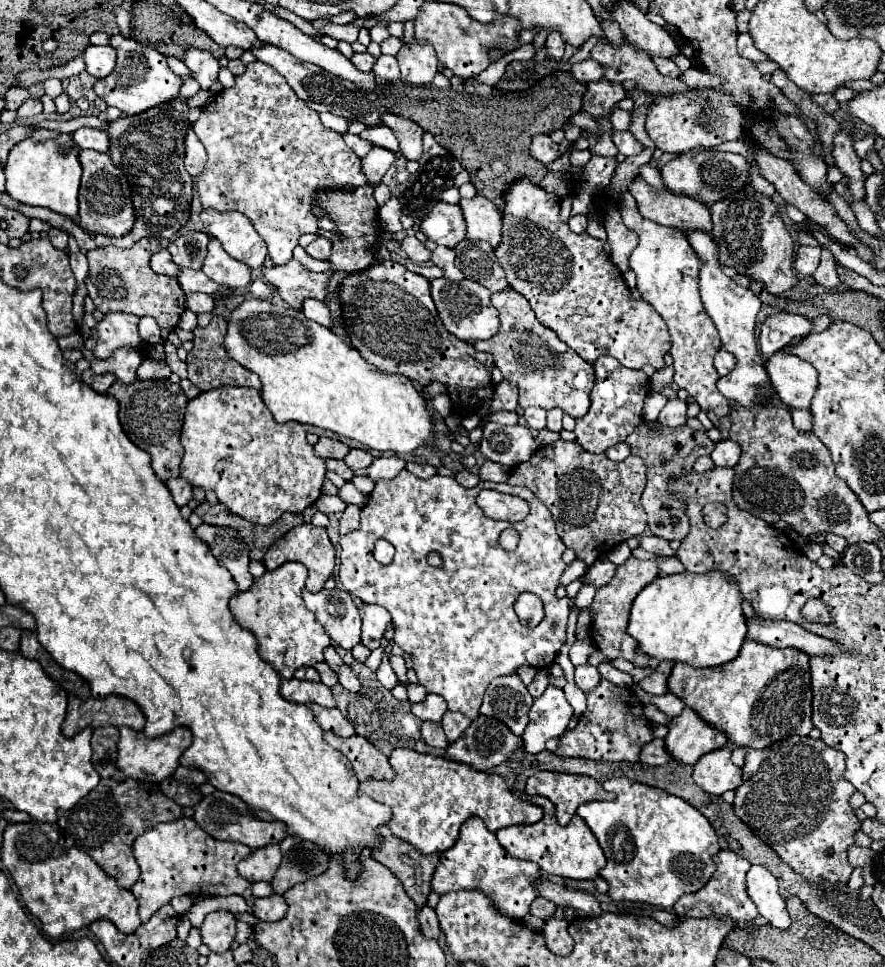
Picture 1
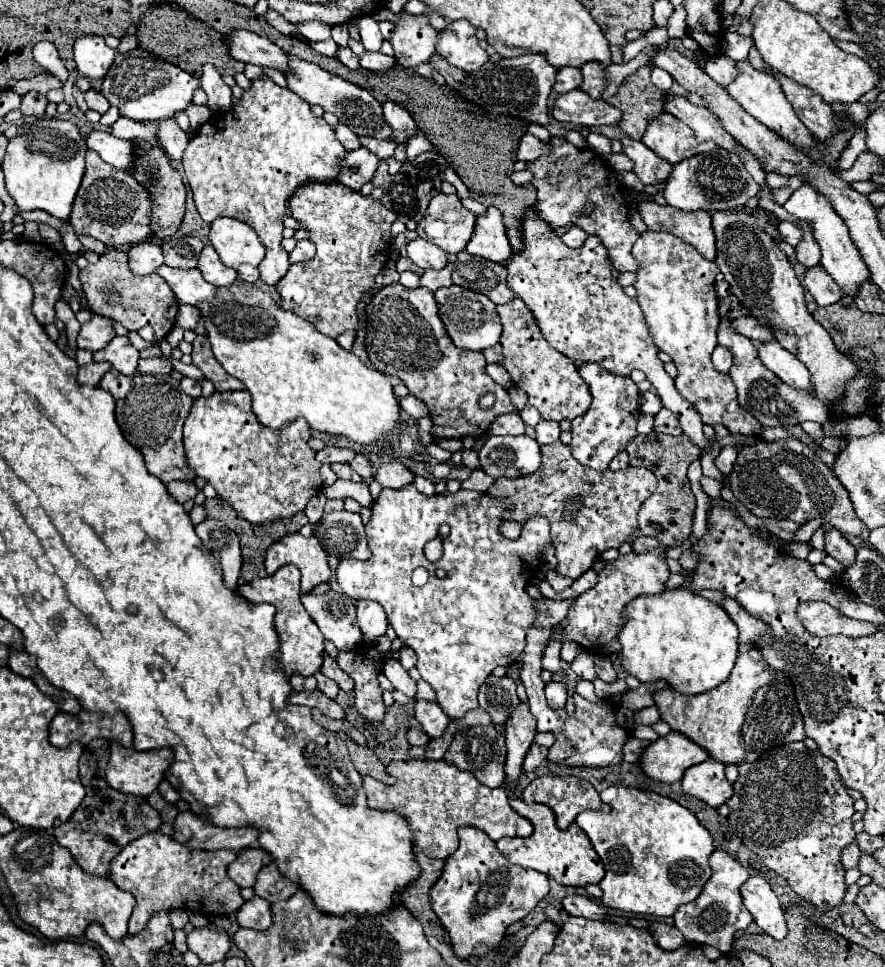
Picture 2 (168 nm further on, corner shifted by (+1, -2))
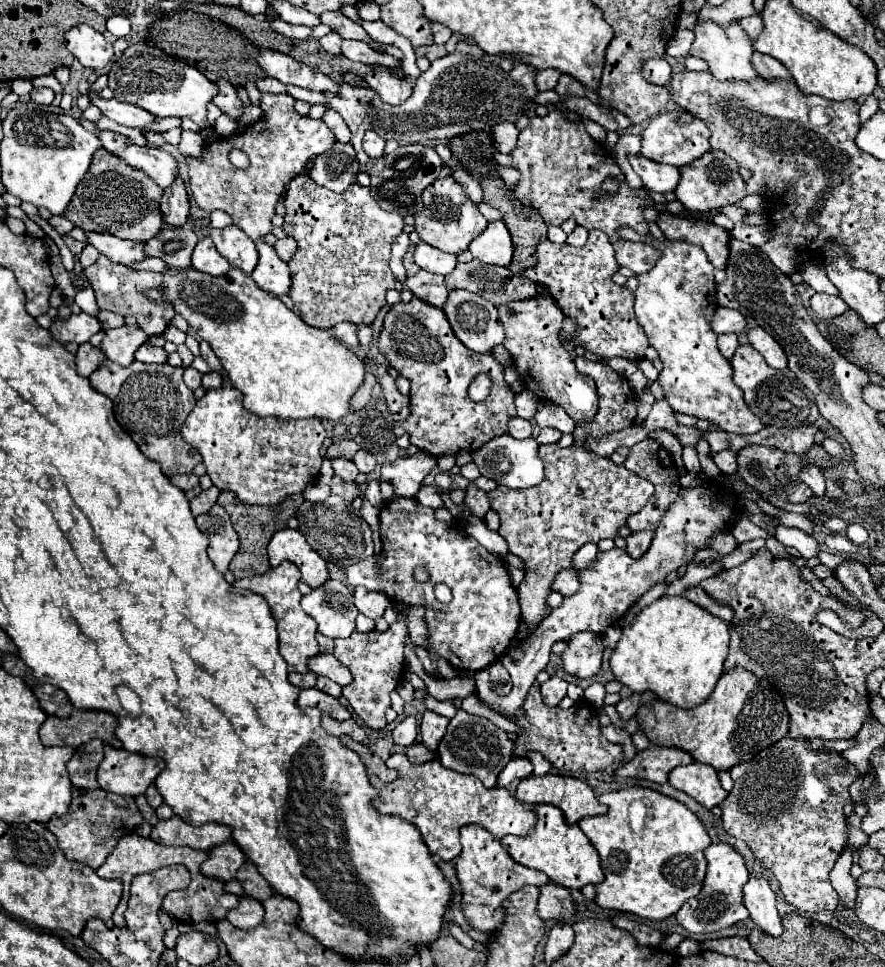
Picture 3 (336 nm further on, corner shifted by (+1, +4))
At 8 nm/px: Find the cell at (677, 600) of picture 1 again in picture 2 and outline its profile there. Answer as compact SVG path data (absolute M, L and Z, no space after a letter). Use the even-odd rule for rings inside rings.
M666 589L656 595L642 595L628 603L624 609L624 623L618 631L618 641L622 645L622 667L638 677L640 681L658 681L664 679L670 687L680 693L696 695L702 691L710 691L728 679L736 657L738 657L738 627L724 611L722 605L708 601L706 597L686 589Z

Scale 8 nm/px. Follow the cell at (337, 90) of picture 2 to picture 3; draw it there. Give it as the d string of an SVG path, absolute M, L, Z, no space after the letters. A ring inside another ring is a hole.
M448 53L442 59L432 61L430 69L424 71L416 83L414 83L414 91L412 97L406 103L400 105L388 105L380 99L380 95L374 89L362 89L362 87L352 87L352 85L342 85L340 83L340 93L338 97L330 97L330 93L326 95L330 99L330 107L336 109L342 119L348 123L352 137L350 143L356 149L356 153L360 153L360 141L364 137L364 133L368 129L376 131L382 139L394 139L400 145L412 145L412 143L426 143L426 141L442 141L442 139L454 139L458 135L470 133L470 131L484 131L496 123L502 121L510 121L514 123L518 117L522 115L534 115L534 95L538 93L538 89L534 89L534 73L528 65L510 61L506 57L490 57L490 55L482 55L482 57L472 57L472 55L460 55L460 53Z

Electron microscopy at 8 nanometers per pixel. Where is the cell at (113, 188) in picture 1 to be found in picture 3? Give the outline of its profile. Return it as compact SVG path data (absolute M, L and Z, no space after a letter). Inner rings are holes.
M96 151L86 177L80 181L64 217L70 219L82 231L110 233L120 239L148 241L164 225L160 213L160 197L164 189L158 187L144 171L130 167L124 159L108 155L108 151Z

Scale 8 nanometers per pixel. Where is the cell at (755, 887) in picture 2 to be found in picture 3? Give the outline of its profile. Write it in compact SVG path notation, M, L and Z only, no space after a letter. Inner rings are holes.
M750 875L744 885L744 905L750 913L750 919L768 935L778 937L782 927L782 917L776 909L776 895L772 893L768 881L760 875Z

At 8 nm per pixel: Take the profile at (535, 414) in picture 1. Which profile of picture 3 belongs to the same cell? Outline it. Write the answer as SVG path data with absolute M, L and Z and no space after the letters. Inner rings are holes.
M524 389L522 393L518 393L518 395L514 397L514 405L516 405L518 417L522 417L522 419L532 419L534 413L536 413L538 401L540 401L540 399L538 399L536 393L532 393L530 389Z

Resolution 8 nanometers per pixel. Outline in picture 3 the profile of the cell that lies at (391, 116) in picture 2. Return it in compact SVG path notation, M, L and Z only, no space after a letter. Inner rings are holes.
M376 65L376 69L372 73L366 73L364 75L366 83L370 87L376 89L376 93L386 101L386 103L392 103L392 105L398 105L398 103L404 103L410 95L412 95L412 85L404 79L400 79L394 71L390 71L388 67L380 67Z

